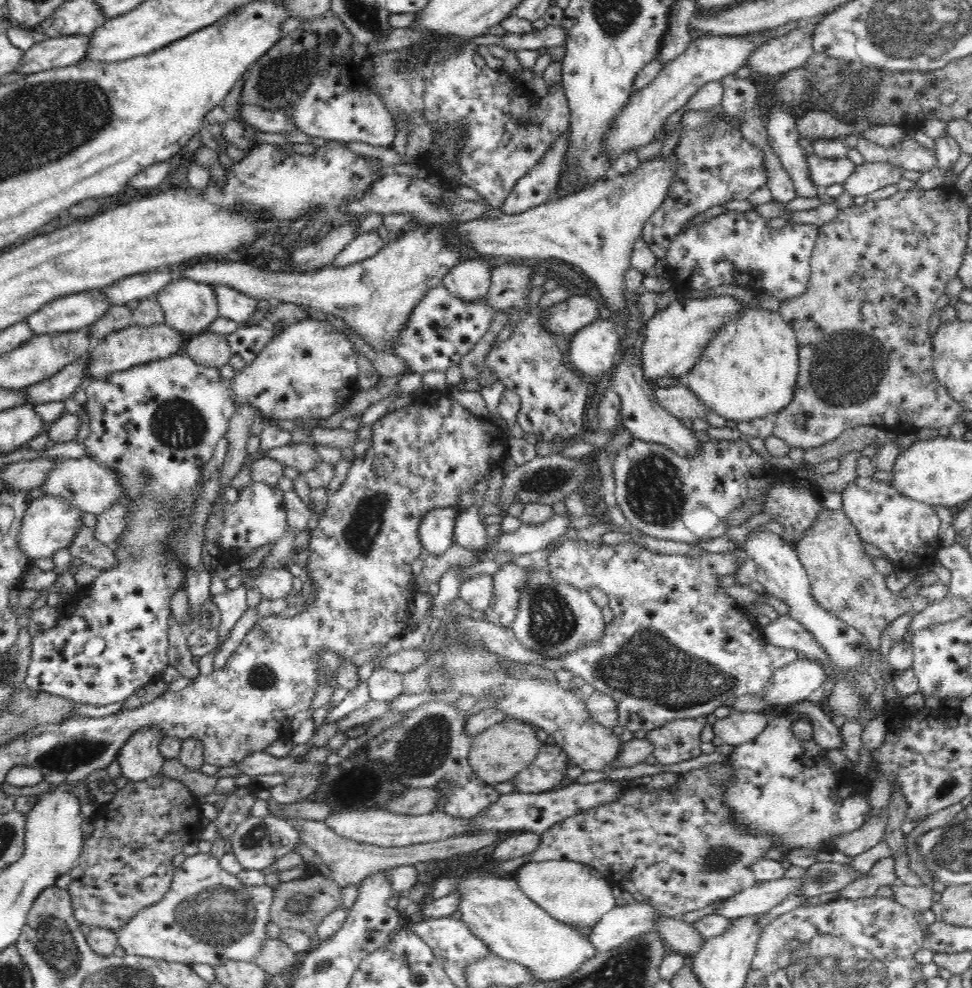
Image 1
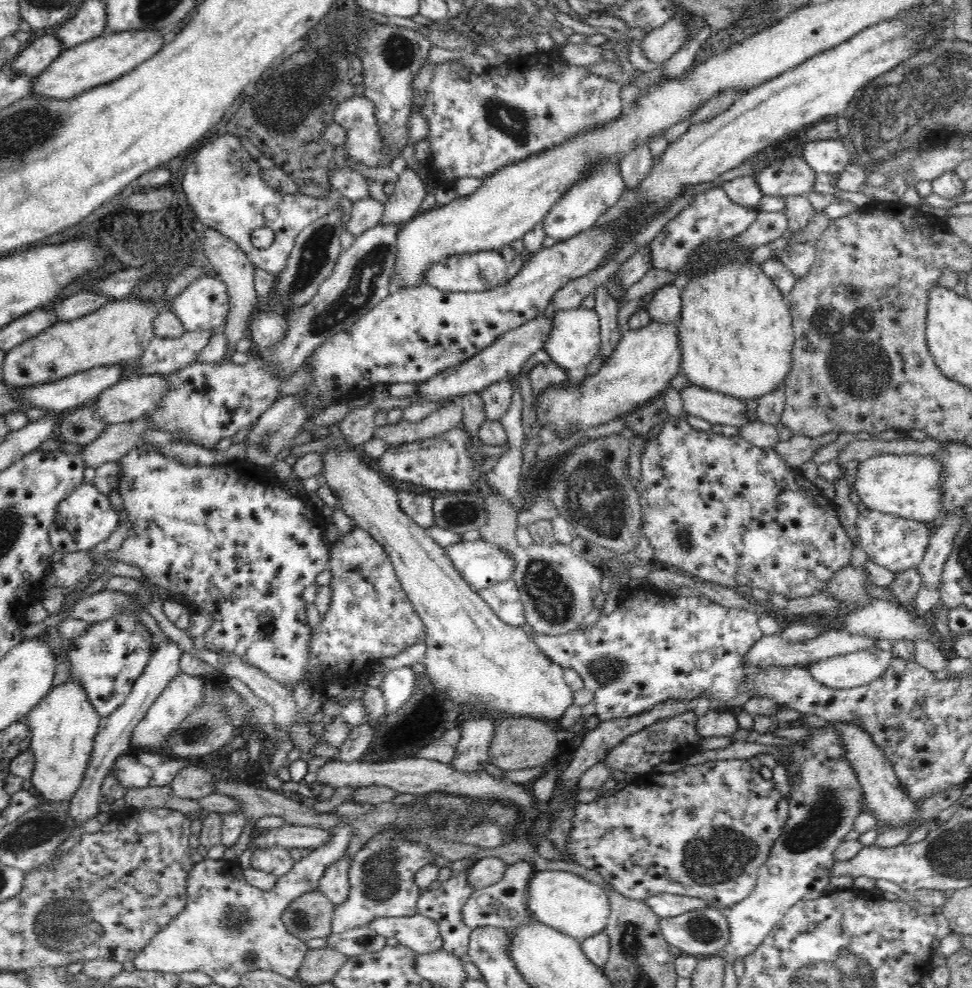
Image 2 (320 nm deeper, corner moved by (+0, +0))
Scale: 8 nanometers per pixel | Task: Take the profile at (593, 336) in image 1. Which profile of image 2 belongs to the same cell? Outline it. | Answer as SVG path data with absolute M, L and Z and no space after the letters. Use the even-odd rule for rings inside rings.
M584 307L568 308L568 310L555 311L552 316L550 334L546 339L544 350L550 359L562 369L586 368L595 356L601 352L601 322L595 309Z

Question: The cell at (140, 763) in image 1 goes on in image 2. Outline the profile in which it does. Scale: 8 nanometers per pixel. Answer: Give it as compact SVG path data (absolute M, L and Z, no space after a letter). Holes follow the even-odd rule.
M184 672L175 676L169 682L168 686L160 693L160 696L154 701L154 704L148 709L143 720L134 727L130 738L131 748L160 753L171 758L172 755L167 745L167 738L173 730L176 730L180 722L188 716L188 713L195 706L202 703L204 682L204 676L192 676Z

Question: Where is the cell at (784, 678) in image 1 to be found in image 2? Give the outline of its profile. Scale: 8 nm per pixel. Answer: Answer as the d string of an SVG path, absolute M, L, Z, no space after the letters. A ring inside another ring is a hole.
M888 645L872 646L813 662L808 672L828 688L856 688L880 678L893 657Z

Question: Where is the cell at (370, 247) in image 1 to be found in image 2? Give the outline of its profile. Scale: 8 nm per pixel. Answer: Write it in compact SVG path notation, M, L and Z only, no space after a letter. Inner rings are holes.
M406 167L395 182L393 193L388 196L384 206L384 216L380 223L392 225L408 224L421 213L420 204L427 195L426 187L418 171Z

